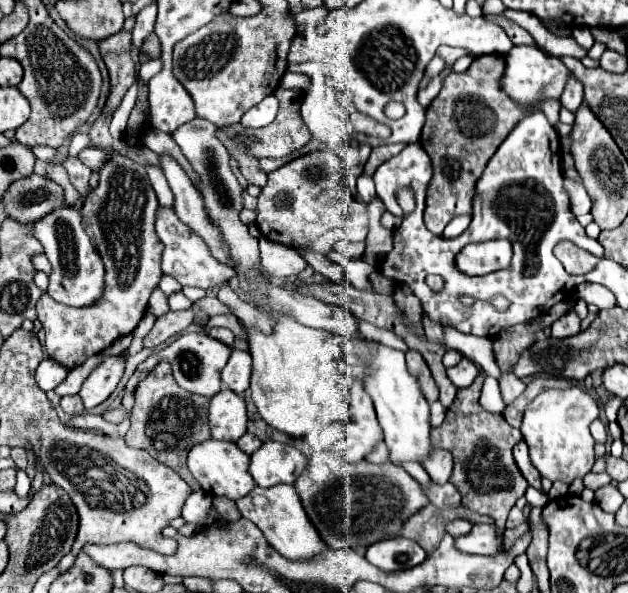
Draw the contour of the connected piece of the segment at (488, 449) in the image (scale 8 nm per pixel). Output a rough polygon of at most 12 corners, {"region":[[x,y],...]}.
{"region":[[481,373],[459,389],[437,447],[455,457],[463,505],[505,519],[527,481],[523,439],[481,407]]}

